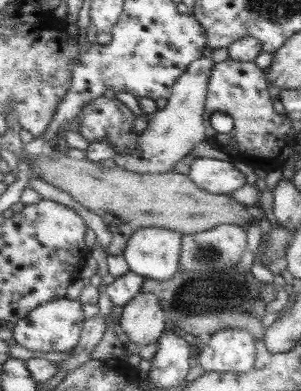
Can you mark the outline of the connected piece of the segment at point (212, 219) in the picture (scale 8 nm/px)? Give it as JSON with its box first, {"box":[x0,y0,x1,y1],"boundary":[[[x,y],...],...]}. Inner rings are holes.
{"box":[32,154,254,254],"boundary":[[[46,154],[32,162],[35,176],[57,186],[72,195],[88,210],[98,213],[113,232],[110,254],[123,254],[127,241],[143,227],[162,227],[177,230],[183,234],[213,229],[218,225],[232,223],[244,226],[254,221],[245,206],[231,196],[201,189],[188,174],[175,171],[165,173],[130,172],[116,165],[99,165],[97,162],[82,160],[61,154],[51,157]]]}

